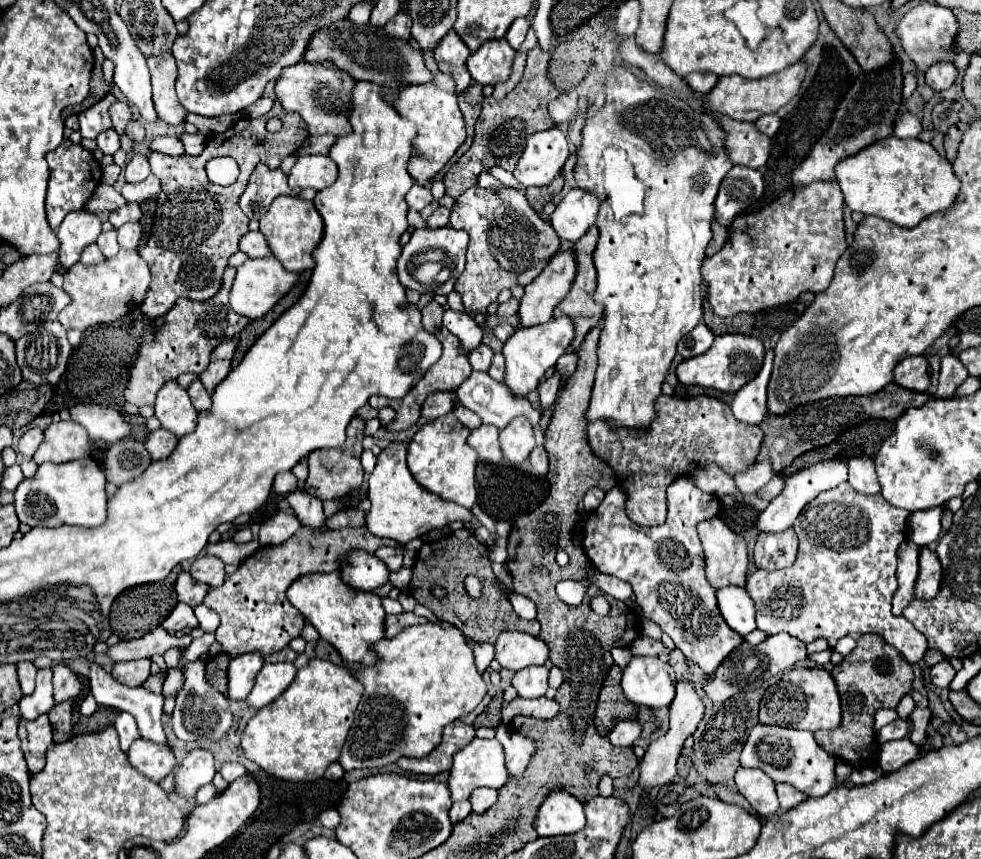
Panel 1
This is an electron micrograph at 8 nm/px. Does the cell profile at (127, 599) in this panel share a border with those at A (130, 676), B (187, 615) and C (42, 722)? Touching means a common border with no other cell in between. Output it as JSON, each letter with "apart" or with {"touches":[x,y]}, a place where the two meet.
{"A":"apart","B":{"touches":[168,614]},"C":"apart"}

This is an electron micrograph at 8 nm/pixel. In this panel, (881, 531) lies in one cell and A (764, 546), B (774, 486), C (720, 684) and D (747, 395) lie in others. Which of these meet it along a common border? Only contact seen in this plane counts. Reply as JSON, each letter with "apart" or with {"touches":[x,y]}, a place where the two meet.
{"A":{"touches":[794,559]},"B":"apart","C":{"touches":[790,636]},"D":"apart"}

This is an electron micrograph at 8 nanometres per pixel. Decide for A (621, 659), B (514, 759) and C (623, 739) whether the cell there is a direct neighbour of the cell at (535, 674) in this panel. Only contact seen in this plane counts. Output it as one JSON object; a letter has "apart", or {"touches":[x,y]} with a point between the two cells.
{"A":"apart","B":"apart","C":"apart"}

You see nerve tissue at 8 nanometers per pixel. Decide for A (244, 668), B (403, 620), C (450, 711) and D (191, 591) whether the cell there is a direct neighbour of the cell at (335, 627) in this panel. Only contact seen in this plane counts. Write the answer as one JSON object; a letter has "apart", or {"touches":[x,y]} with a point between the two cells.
{"A":"apart","B":{"touches":[384,626]},"C":{"touches":[376,654]},"D":"apart"}

